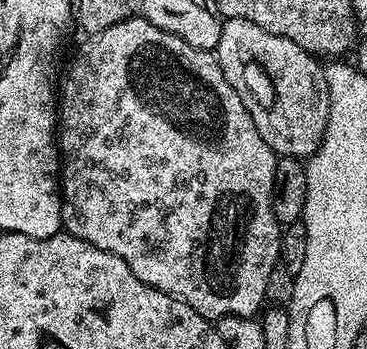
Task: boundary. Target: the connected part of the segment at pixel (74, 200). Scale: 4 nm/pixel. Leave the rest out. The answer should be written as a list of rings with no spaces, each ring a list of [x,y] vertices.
[[[142,17],[121,21],[119,25],[113,25],[113,29],[105,29],[105,33],[88,38],[86,42],[76,53],[67,71],[67,80],[64,83],[62,80],[61,94],[57,99],[57,146],[62,159],[62,226],[66,234],[89,241],[89,245],[97,245],[97,249],[105,249],[105,253],[121,257],[121,261],[133,269],[133,277],[145,281],[145,285],[153,289],[161,289],[161,293],[169,293],[185,301],[185,305],[206,319],[218,321],[226,315],[258,316],[268,302],[266,286],[269,273],[279,262],[281,224],[271,211],[277,156],[269,145],[265,145],[261,133],[257,133],[257,125],[253,125],[249,109],[245,109],[241,97],[237,97],[233,85],[229,85],[219,67],[218,58],[210,51],[202,51],[181,41],[181,37],[173,37],[173,33],[157,29],[157,25]]]

